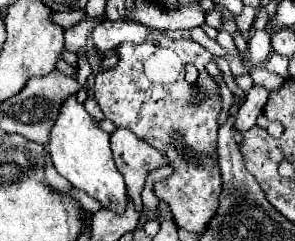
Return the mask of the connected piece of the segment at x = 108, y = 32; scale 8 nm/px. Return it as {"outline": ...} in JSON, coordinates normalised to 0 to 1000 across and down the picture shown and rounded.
{"outline":[[[431,75],[403,91],[349,83],[342,108],[315,124],[315,174],[336,216],[369,216],[410,174],[485,174],[498,141],[498,116],[471,91],[444,91]]]}

